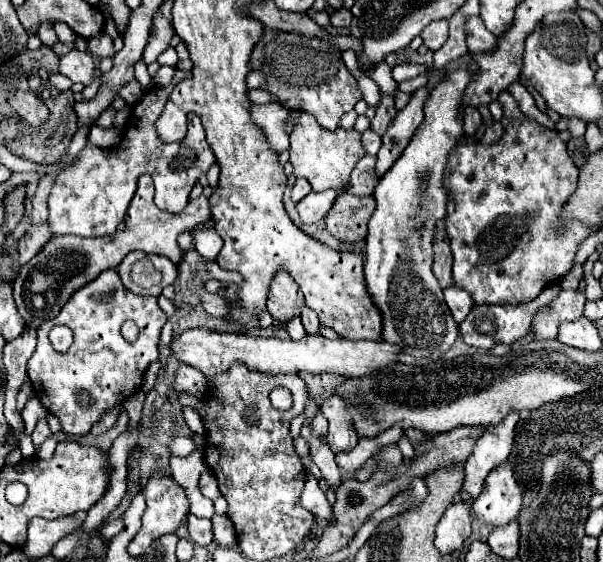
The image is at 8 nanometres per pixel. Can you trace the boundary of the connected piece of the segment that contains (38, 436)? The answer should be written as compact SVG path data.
M41 419L41 421L37 423L37 427L35 427L35 431L33 431L31 437L33 437L33 445L35 445L35 449L39 449L39 445L43 445L45 439L49 439L49 437L55 438L55 434L49 429L47 419Z

